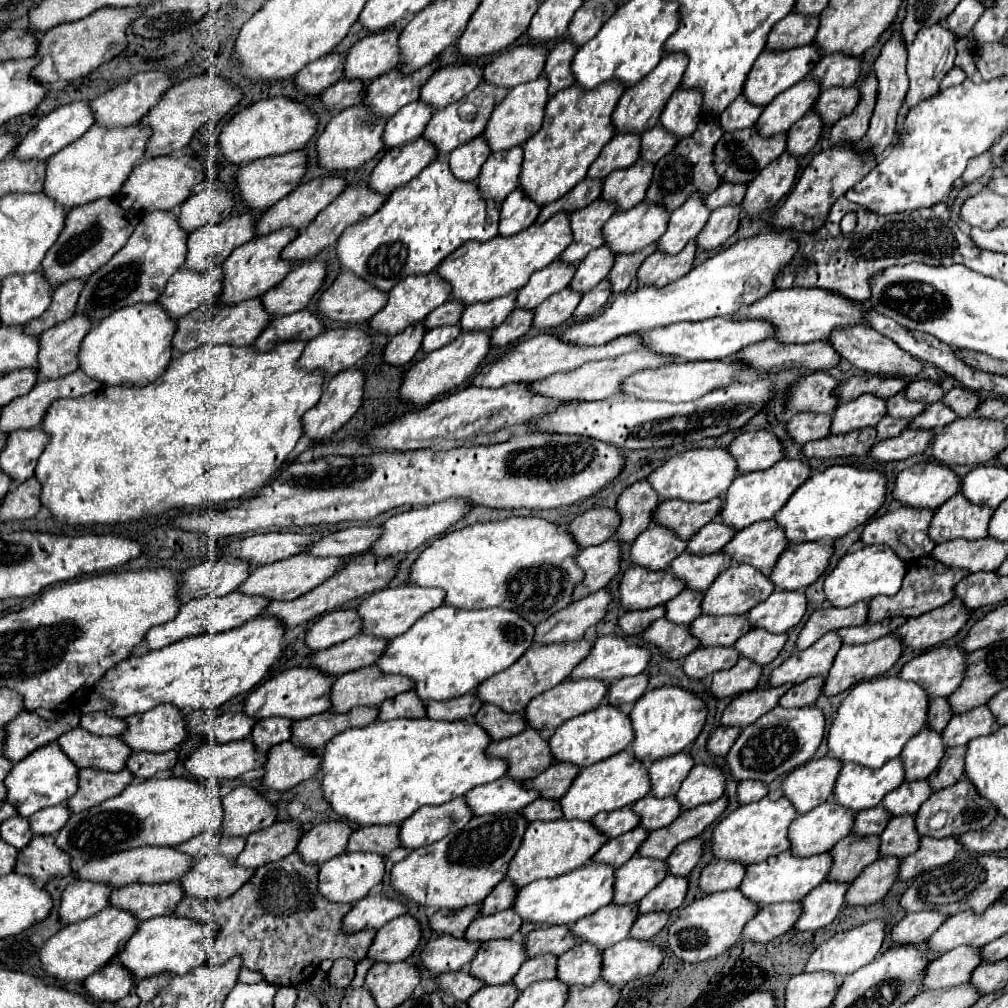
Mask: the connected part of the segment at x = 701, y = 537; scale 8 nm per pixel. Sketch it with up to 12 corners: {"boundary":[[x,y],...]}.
{"boundary":[[720,519],[702,527],[690,541],[694,555],[718,553],[736,531]]}

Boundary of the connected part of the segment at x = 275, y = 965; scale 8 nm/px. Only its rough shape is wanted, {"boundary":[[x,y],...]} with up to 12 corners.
{"boundary":[[298,853],[222,901],[176,915],[218,923],[216,955],[296,987],[324,959],[362,961],[348,903],[318,893]]}

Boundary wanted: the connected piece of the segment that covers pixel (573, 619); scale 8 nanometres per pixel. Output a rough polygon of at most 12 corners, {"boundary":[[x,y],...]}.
{"boundary":[[600,589],[536,625],[538,643],[572,643],[604,619]]}

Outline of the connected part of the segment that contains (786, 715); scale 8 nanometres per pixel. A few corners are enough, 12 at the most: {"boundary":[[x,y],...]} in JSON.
{"boundary":[[774,707],[732,745],[734,779],[774,779],[820,747],[818,707]]}

